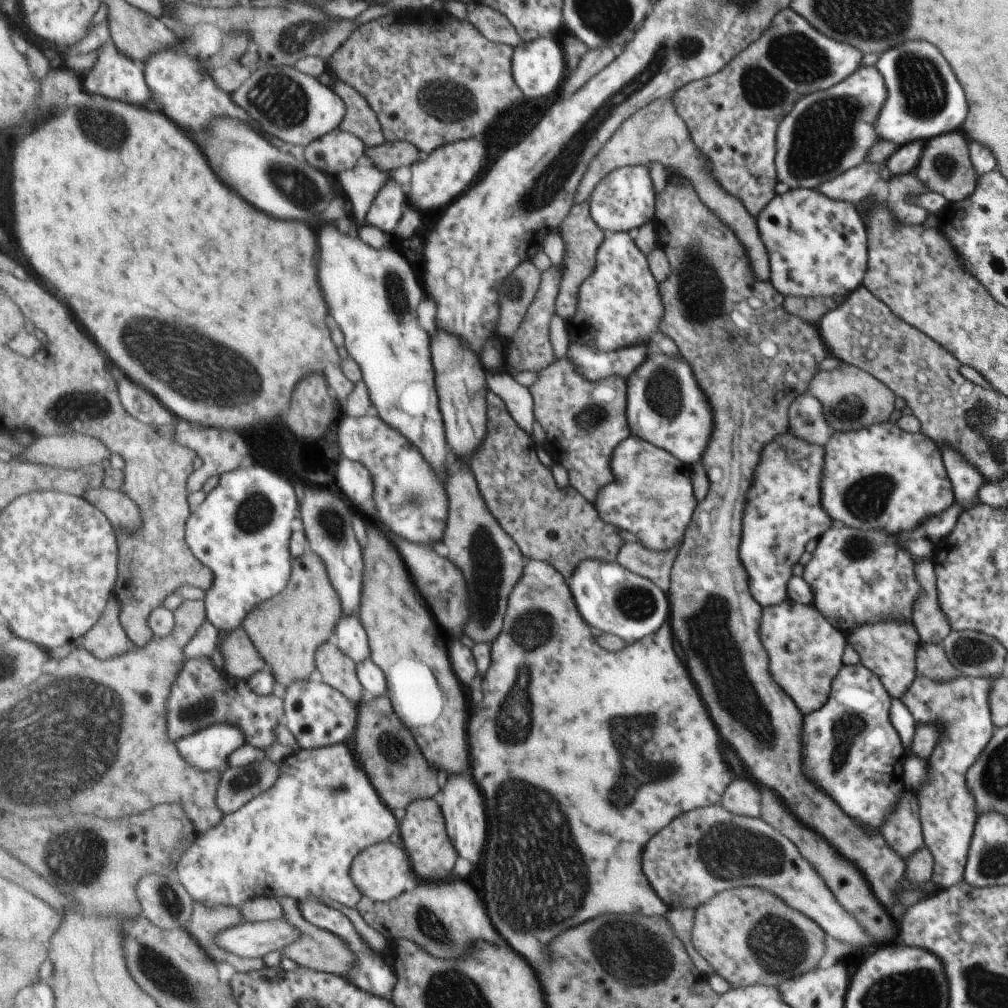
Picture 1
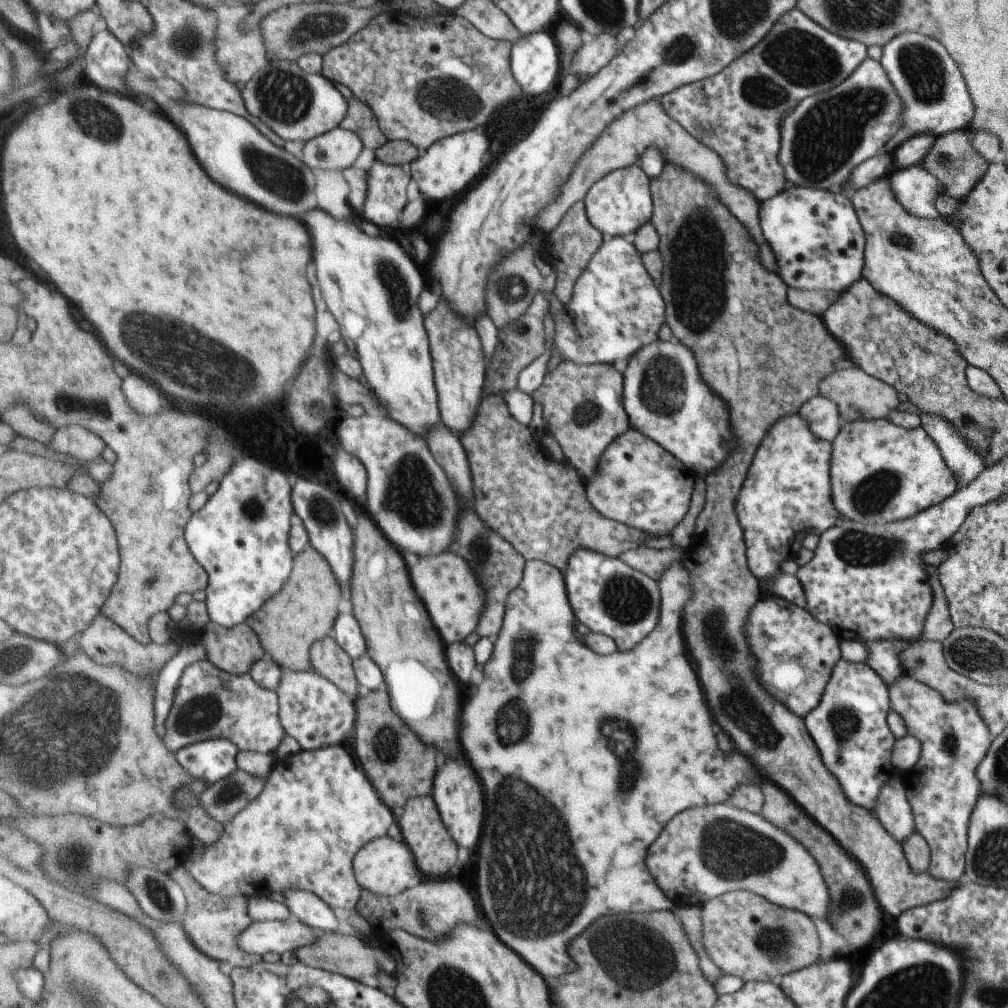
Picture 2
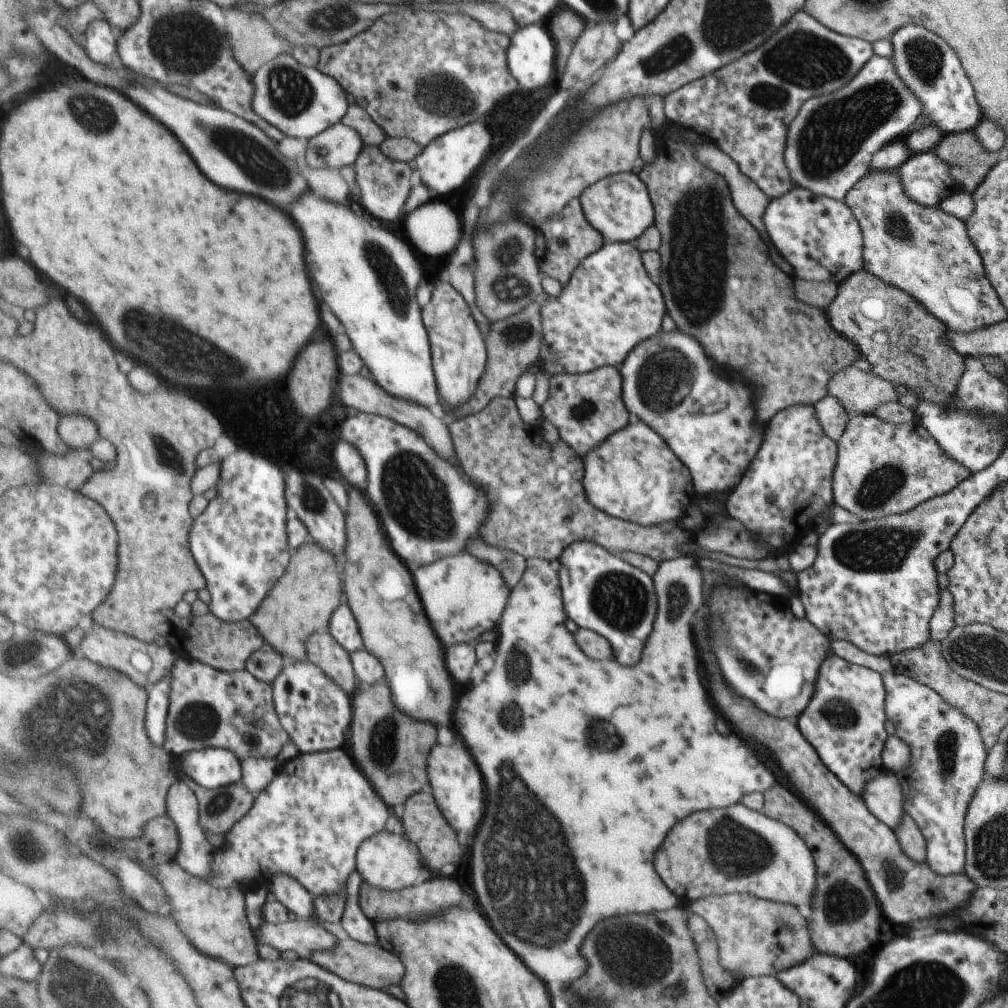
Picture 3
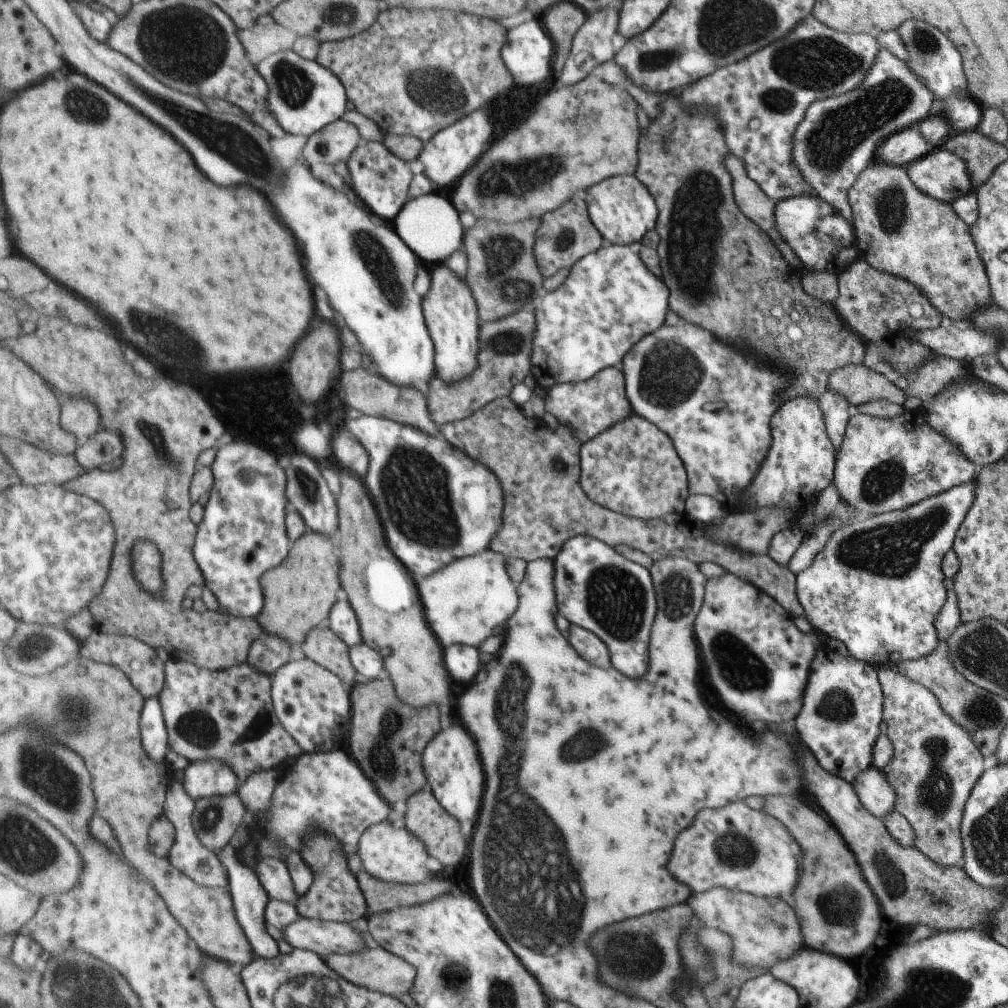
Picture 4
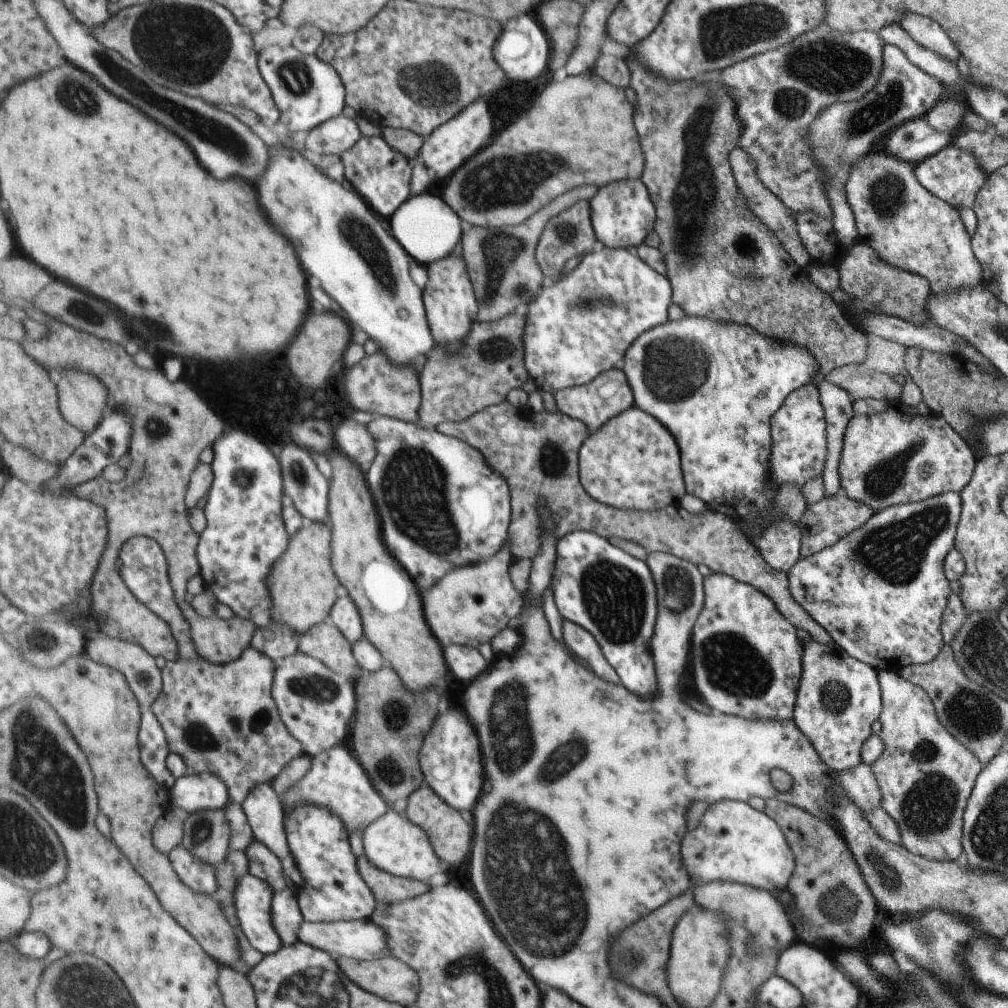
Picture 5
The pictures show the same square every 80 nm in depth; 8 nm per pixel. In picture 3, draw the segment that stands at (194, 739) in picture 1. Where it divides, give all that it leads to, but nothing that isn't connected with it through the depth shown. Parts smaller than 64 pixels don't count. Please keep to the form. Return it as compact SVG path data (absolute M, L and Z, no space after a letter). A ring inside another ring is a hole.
M207 748L183 754L180 771L182 776L211 790L242 781L242 763L227 749Z

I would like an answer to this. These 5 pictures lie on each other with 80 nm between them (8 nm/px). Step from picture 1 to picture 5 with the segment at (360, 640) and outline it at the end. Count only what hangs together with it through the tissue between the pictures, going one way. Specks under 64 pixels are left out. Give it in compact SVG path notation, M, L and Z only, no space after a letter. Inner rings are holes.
M349 595L341 596L338 599L330 618L351 644L355 644L355 642L359 642L361 638L365 637L359 608Z

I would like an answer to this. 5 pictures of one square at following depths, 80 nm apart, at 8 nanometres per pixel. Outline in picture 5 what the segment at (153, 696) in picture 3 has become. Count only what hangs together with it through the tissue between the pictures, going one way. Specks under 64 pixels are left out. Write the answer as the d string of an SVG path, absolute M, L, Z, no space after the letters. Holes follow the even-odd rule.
M152 709L142 712L140 728L141 734L137 736L139 759L147 766L147 772L157 780L157 783L163 782L165 786L171 788L175 784L175 778L165 766L169 756L169 744L165 738L167 734Z

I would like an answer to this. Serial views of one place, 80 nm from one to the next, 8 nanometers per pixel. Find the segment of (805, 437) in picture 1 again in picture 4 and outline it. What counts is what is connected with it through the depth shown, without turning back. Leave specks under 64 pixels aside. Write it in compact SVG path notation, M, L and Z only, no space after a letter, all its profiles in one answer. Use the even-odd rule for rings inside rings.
M830 389L825 390L818 397L817 402L825 419L826 435L829 436L837 452L845 437L846 426L849 424L853 410L847 404L846 398Z

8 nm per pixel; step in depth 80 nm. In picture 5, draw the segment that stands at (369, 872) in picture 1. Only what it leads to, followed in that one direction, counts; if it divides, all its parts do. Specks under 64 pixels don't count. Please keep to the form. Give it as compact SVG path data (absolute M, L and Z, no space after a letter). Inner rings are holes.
M392 806L389 813L367 827L362 836L362 843L364 855L369 858L371 866L375 866L387 874L399 876L399 878L427 882L431 876L437 874L437 870L441 866L442 861L435 854L434 844L431 843L427 832L421 830L408 817L405 818L399 812L395 812Z

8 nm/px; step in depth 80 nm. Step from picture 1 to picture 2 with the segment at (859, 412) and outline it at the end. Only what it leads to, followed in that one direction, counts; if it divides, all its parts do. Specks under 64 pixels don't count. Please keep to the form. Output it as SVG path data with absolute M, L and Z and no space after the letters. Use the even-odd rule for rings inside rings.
M857 368L835 370L821 383L821 396L831 399L837 406L843 422L867 419L885 419L888 410L897 406L897 394L887 383Z

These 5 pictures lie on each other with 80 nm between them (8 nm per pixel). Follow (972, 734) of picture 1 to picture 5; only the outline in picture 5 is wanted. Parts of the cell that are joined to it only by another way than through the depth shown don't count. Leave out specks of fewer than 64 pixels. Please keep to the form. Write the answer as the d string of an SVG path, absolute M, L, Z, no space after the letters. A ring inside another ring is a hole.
M895 669L883 671L879 670L878 673L879 683L882 686L882 702L883 710L882 716L879 718L881 723L881 732L879 732L879 738L885 744L885 750L877 762L873 762L870 765L870 770L879 784L879 790L883 792L883 802L879 804L882 810L885 810L889 816L895 818L897 822L897 828L901 832L900 846L905 846L911 854L922 855L923 858L935 861L956 861L962 858L962 847L961 847L961 824L962 824L962 813L964 812L968 797L970 796L975 778L977 774L982 770L982 764L979 763L978 756L970 751L967 747L963 746L961 742L947 727L943 726L942 722L938 719L936 707L934 706L933 700L927 695L926 691L923 691L921 687L914 686L913 683L907 682L901 676L895 674Z

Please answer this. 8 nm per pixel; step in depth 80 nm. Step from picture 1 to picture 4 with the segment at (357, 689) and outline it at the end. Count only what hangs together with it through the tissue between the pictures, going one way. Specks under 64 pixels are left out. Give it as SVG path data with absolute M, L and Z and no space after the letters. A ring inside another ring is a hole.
M329 625L311 630L307 640L302 644L306 657L327 668L343 680L343 684L352 687L360 677L351 661L350 647L347 646Z

